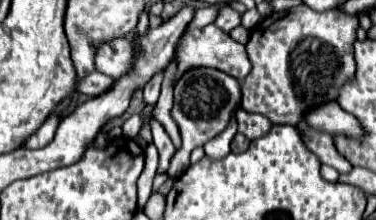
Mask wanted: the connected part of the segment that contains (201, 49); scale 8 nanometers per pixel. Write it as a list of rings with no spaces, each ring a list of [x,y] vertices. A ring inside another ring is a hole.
[[[215,24],[205,28],[189,28],[179,42],[185,42],[185,48],[189,48],[189,70],[217,68],[237,80],[243,80],[251,72],[245,46],[221,32]]]

